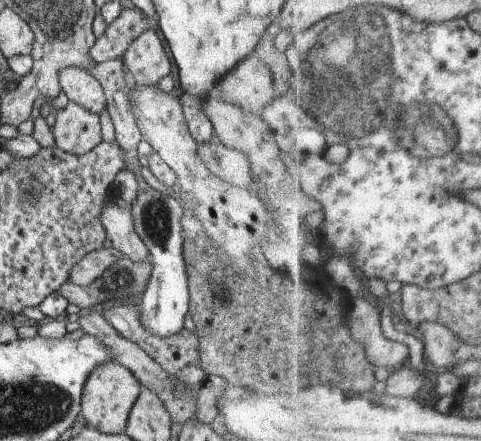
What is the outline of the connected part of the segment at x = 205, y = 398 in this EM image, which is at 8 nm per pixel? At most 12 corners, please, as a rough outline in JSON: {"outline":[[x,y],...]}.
{"outline":[[207,376],[198,387],[194,421],[210,424],[228,382]]}

